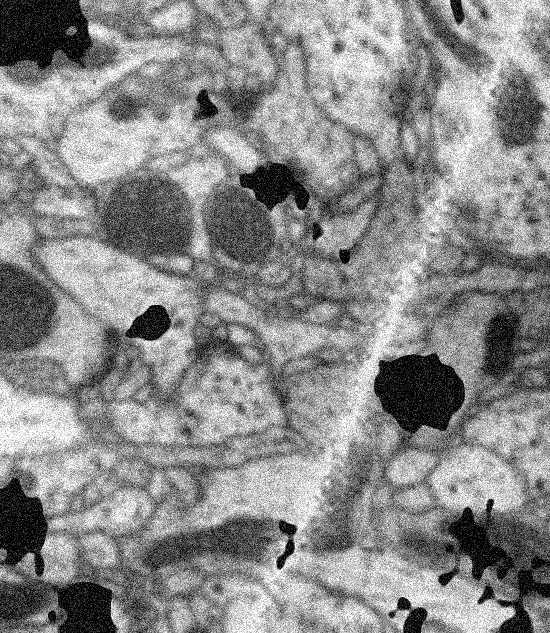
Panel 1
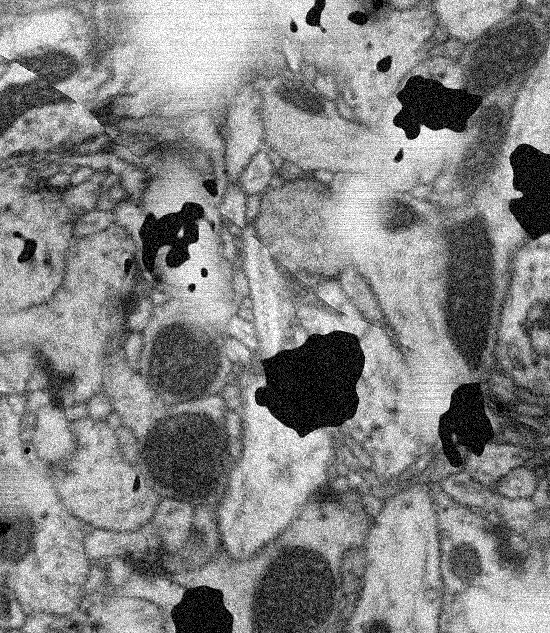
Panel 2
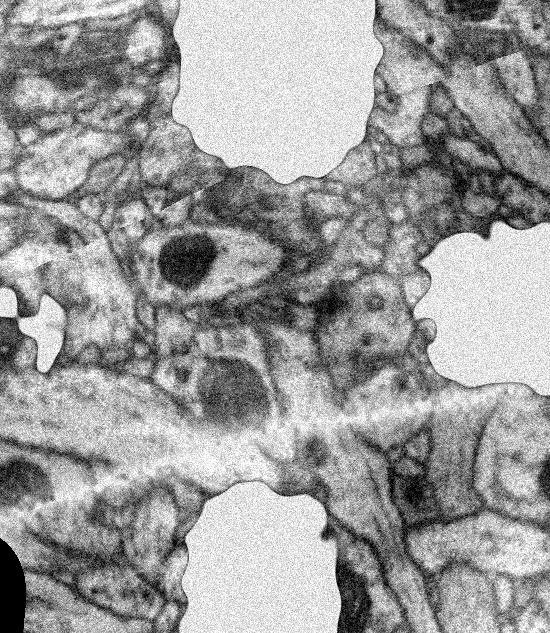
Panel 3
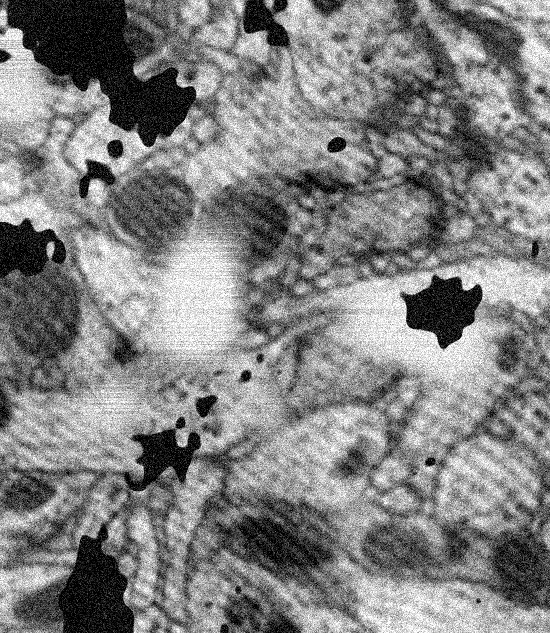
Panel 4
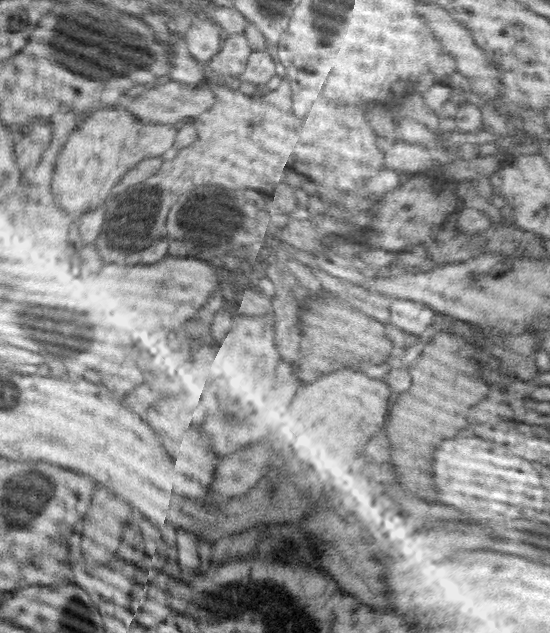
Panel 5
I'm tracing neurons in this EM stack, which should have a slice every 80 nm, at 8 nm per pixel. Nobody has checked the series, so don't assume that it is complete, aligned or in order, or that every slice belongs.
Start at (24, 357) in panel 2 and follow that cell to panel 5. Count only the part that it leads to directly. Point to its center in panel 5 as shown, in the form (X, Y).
(260, 69)

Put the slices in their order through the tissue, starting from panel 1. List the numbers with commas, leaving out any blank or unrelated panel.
1, 2, 4, 5, 3

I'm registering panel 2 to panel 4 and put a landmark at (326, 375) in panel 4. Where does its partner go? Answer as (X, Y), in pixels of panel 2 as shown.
(304, 239)

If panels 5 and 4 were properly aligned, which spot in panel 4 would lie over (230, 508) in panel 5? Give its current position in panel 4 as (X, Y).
(211, 496)

